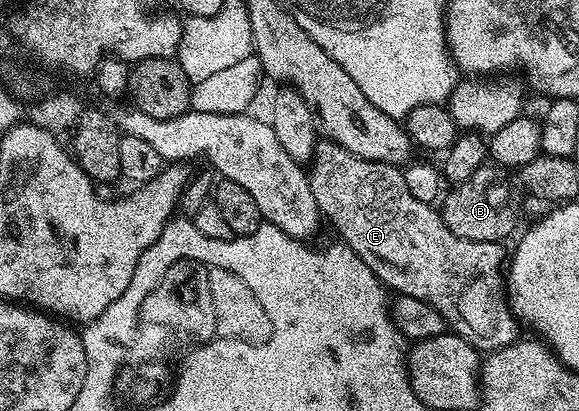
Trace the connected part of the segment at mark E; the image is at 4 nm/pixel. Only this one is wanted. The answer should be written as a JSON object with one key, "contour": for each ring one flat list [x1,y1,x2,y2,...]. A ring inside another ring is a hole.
{"contour":[[319,141,314,148,308,173,319,215,338,229,337,237,352,248,352,252,356,252,368,268,372,268,383,286,395,295,407,294,431,305,453,333,468,340,468,344,475,346,479,352,493,352,519,341,520,323,508,305,503,247,499,243,458,238,448,224,444,224,441,213,433,205,412,196,403,171,397,165,361,159,338,143]]}

